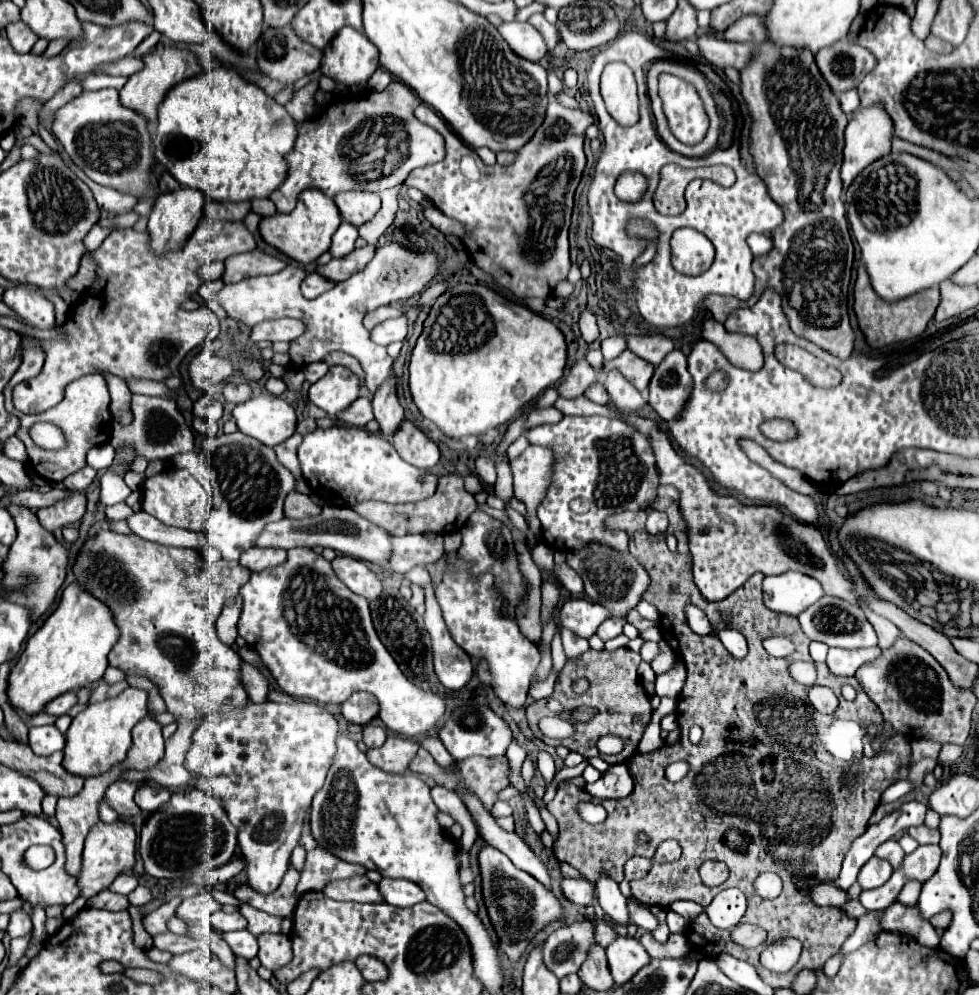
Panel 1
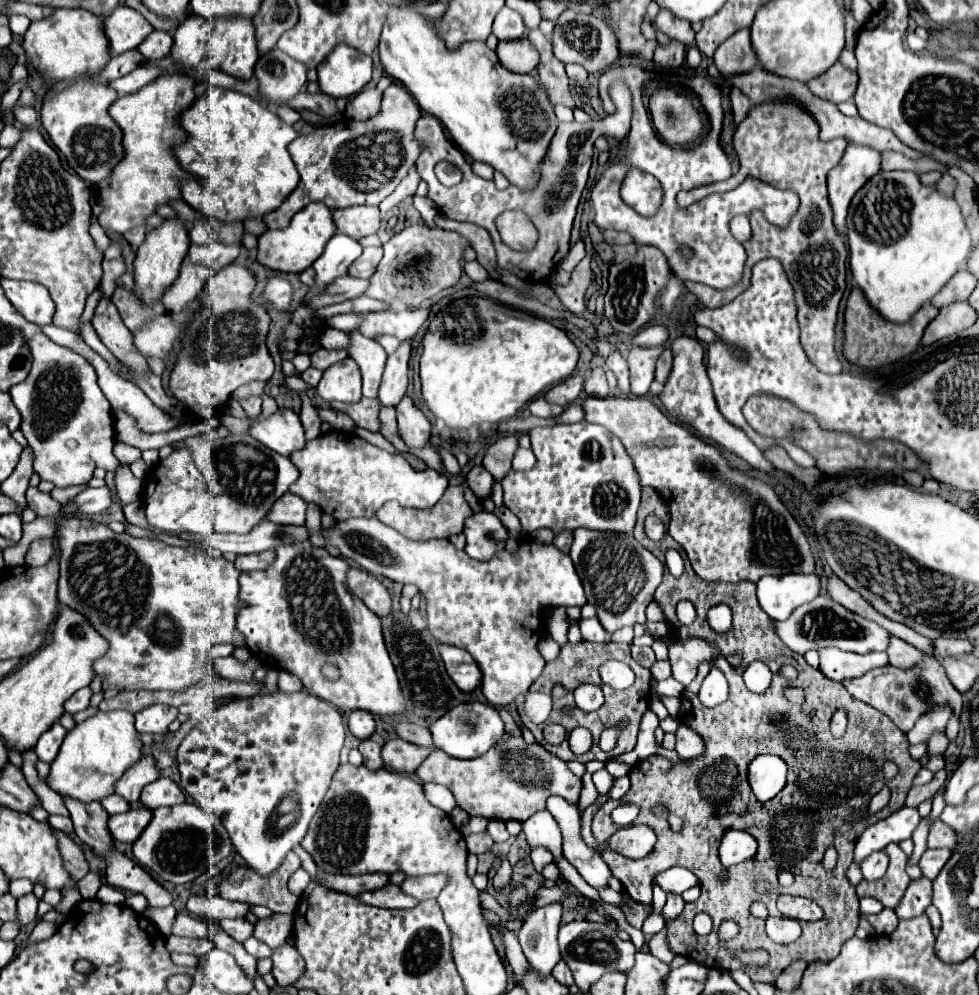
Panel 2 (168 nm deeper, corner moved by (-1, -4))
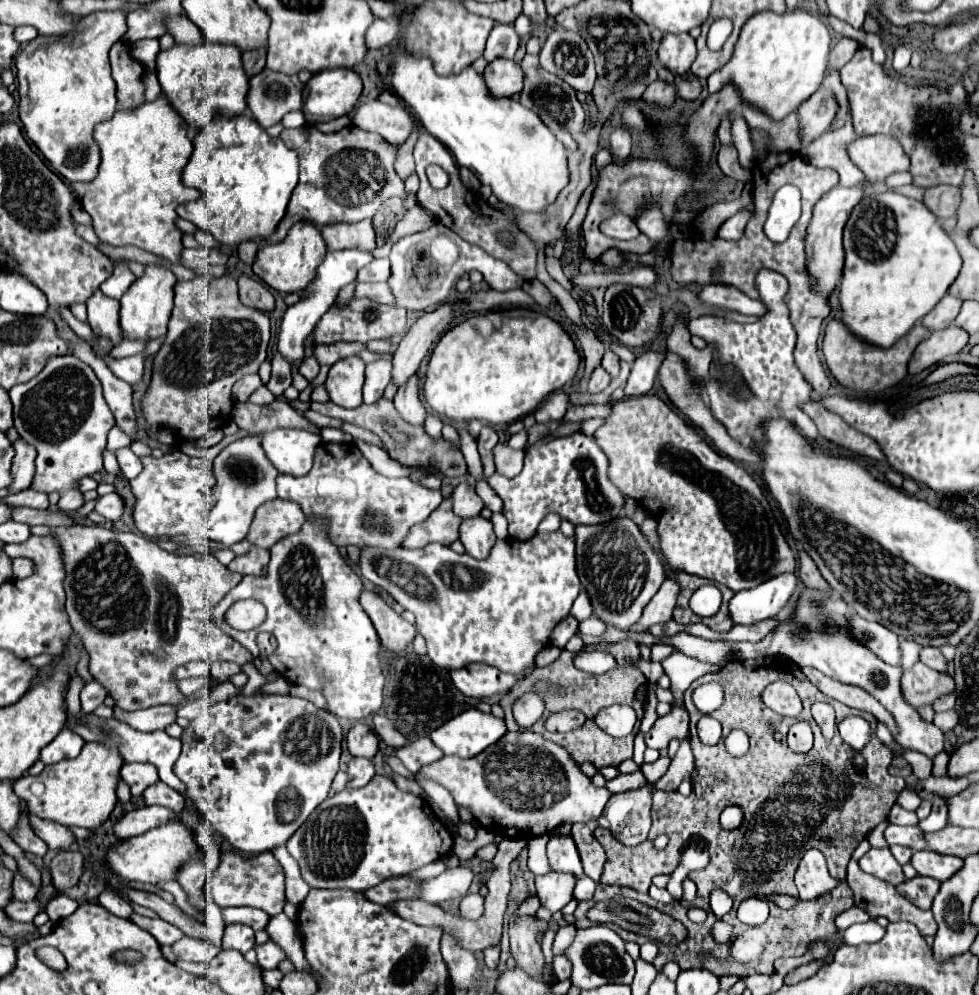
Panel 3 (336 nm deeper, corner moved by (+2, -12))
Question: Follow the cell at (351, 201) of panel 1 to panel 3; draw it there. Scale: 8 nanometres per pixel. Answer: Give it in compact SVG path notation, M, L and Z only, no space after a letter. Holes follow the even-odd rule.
M362 220L354 224L328 224L322 228L322 236L328 244L328 250L356 248L370 252L376 248L376 232L372 220Z

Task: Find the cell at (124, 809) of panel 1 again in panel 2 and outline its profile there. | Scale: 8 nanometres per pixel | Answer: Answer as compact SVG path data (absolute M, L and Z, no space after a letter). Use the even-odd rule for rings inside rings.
M143 754L141 760L137 764L133 764L133 768L125 770L125 776L121 776L115 784L115 792L121 794L127 802L137 802L139 794L143 790L143 786L147 786L149 782L157 780L161 776L161 770L157 768L157 762L153 756Z

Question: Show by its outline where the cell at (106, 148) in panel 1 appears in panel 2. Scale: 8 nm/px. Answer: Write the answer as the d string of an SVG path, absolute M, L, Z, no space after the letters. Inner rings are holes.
M59 8L53 16L31 22L23 38L27 64L37 70L39 76L51 84L69 82L69 88L43 96L39 120L51 142L67 158L69 166L89 184L99 184L105 180L123 156L121 130L107 114L107 108L117 100L117 92L107 84L93 84L91 80L111 60L101 24L103 18L93 16L93 12Z

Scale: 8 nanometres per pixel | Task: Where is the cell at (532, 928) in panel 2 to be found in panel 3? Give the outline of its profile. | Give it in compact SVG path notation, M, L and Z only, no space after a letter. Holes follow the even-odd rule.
M550 872L546 876L536 876L534 884L540 904L552 914L556 914L572 900L576 880L574 876L562 876L562 872Z

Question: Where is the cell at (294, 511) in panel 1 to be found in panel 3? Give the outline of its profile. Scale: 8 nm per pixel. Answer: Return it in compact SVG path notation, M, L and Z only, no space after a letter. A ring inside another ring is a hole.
M270 500L258 508L254 516L254 524L250 526L248 540L252 544L274 544L290 534L296 534L302 524L306 522L306 516L302 508L296 502L290 500Z

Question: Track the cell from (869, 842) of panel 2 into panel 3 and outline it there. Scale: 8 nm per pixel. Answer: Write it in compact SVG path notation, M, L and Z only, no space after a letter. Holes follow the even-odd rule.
M888 824L888 828L884 830L884 838L890 846L900 844L900 846L908 846L912 850L926 850L926 842L924 842L922 830L918 826Z

